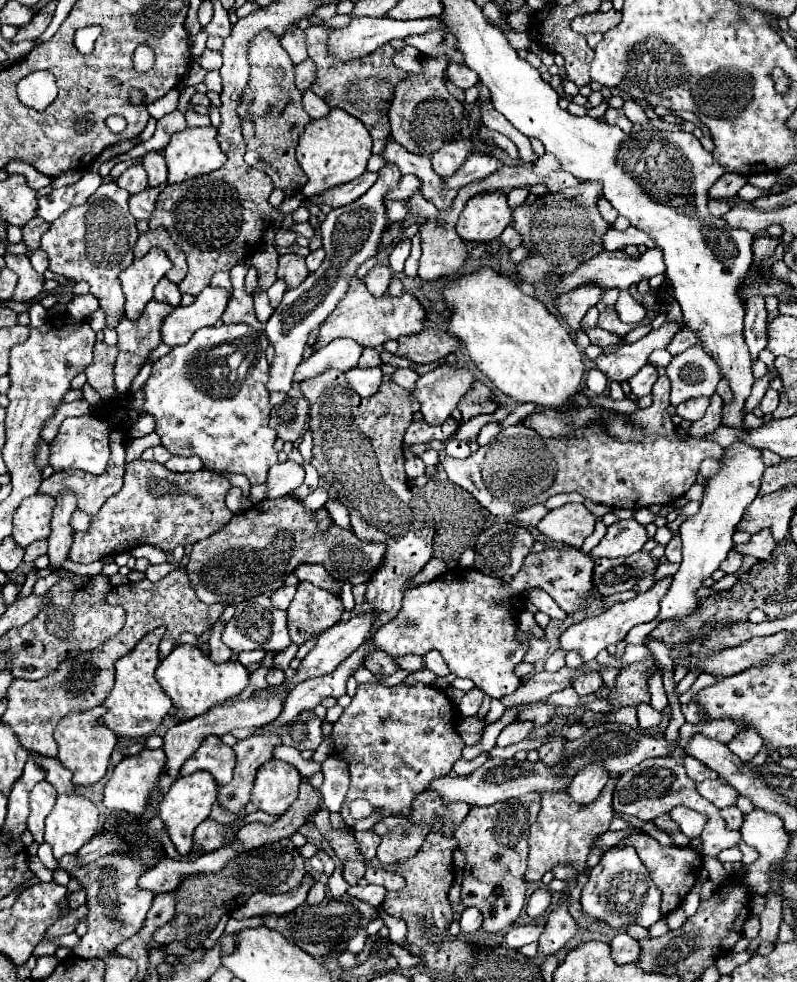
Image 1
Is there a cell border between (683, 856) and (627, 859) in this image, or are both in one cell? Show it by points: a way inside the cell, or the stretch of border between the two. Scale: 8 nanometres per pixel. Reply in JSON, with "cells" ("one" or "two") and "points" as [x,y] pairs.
{"cells":"two","points":[[618,846],[630,845],[637,850],[639,859],[651,874],[653,883],[657,885],[662,893],[662,915]]}

